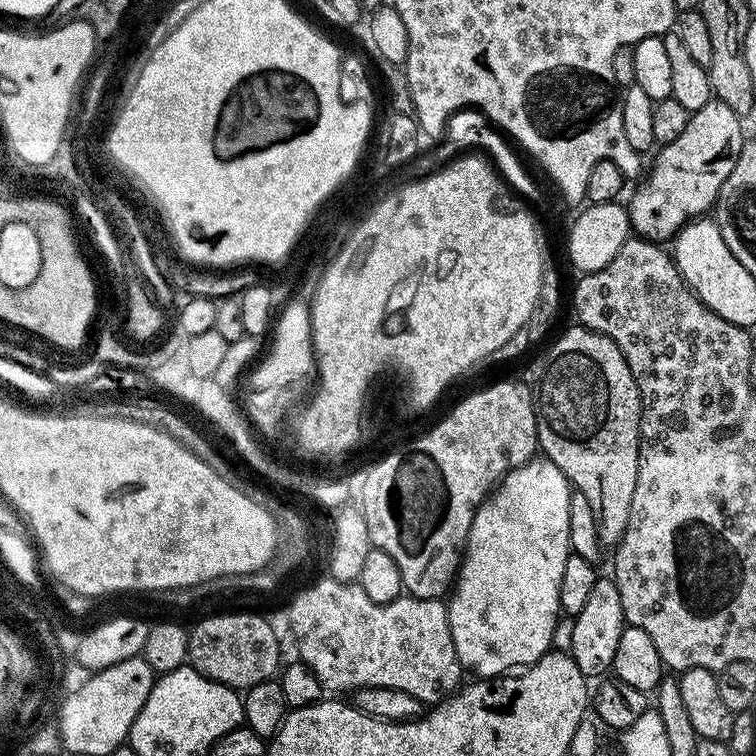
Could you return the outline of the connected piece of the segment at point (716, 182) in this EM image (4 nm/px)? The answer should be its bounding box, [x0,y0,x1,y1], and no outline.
[626,98,746,242]

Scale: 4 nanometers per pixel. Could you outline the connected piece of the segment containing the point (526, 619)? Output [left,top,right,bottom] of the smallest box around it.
[447,458,573,678]

